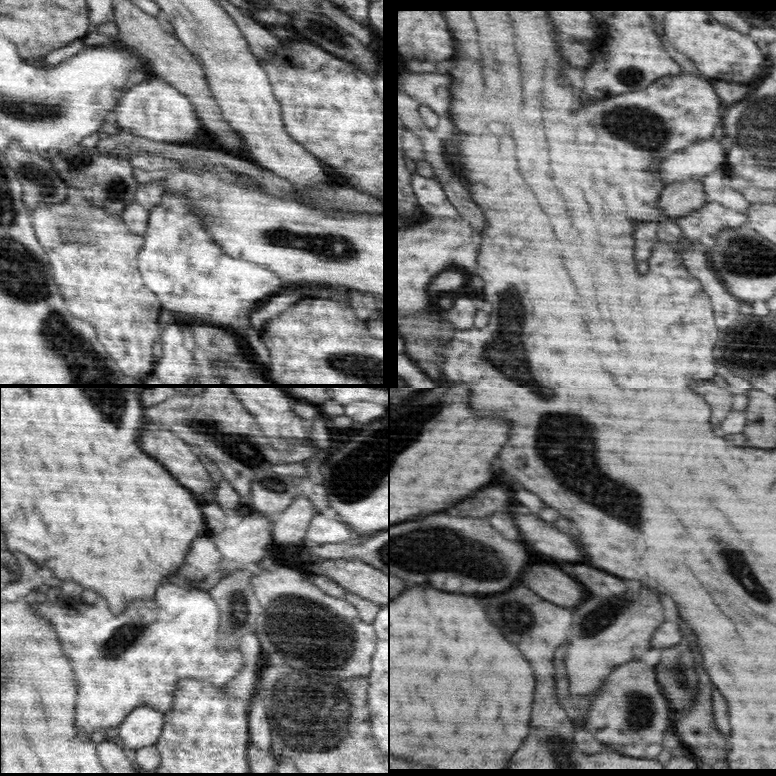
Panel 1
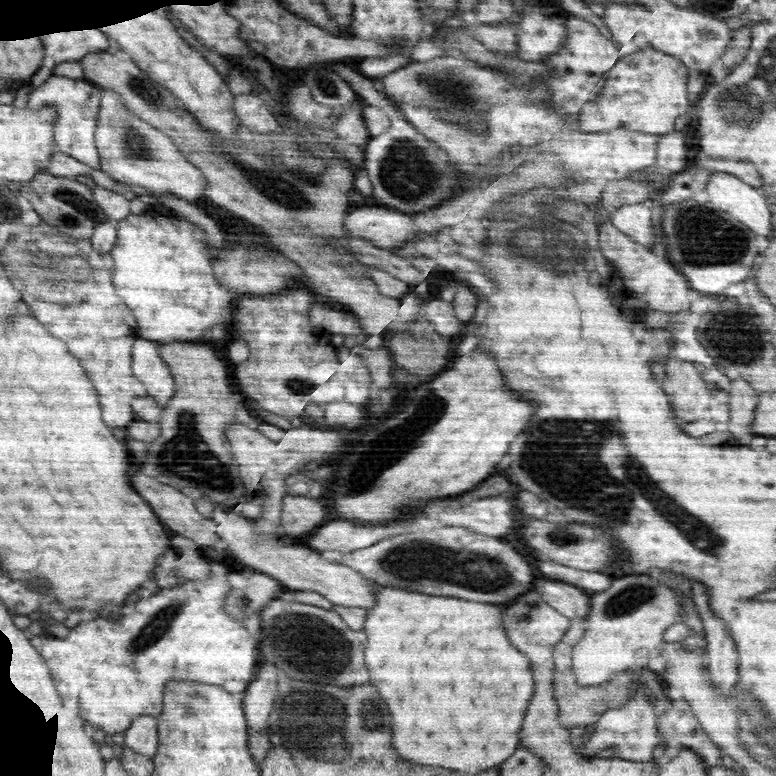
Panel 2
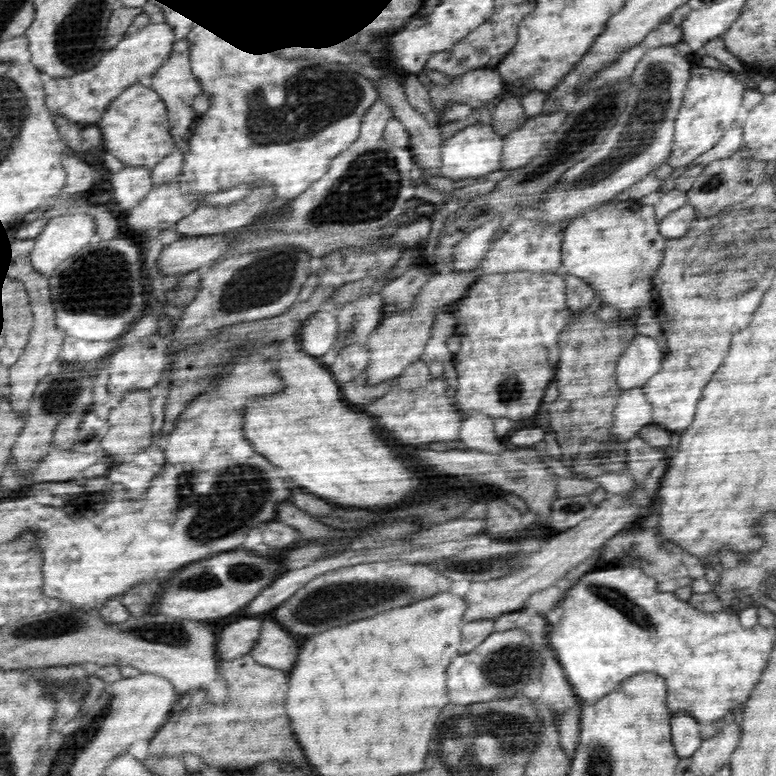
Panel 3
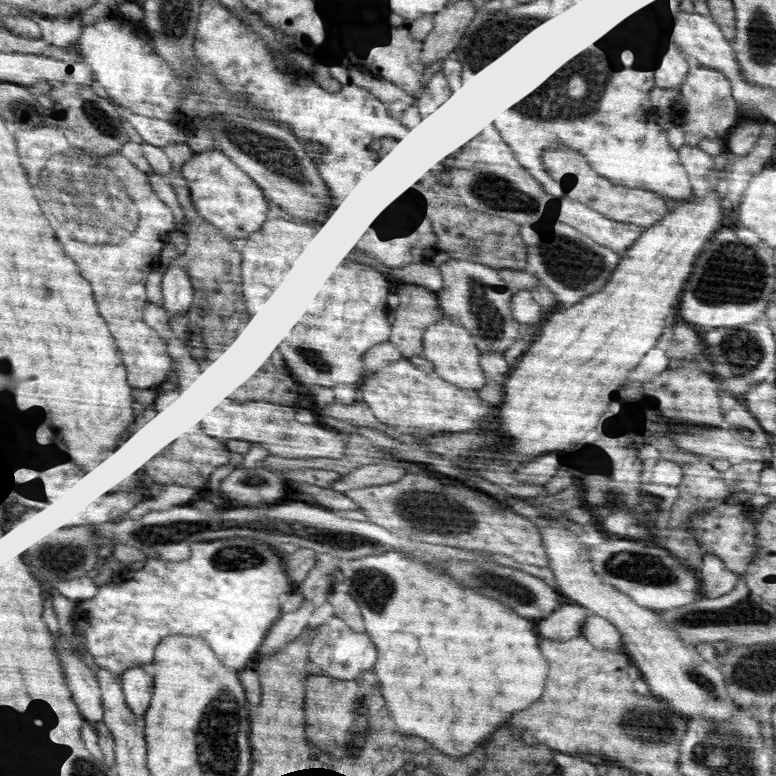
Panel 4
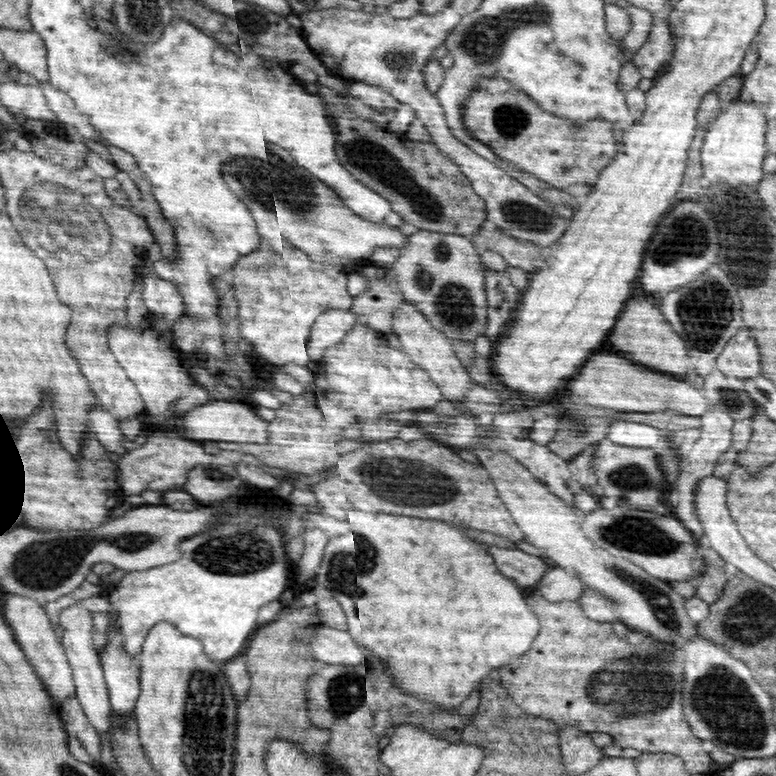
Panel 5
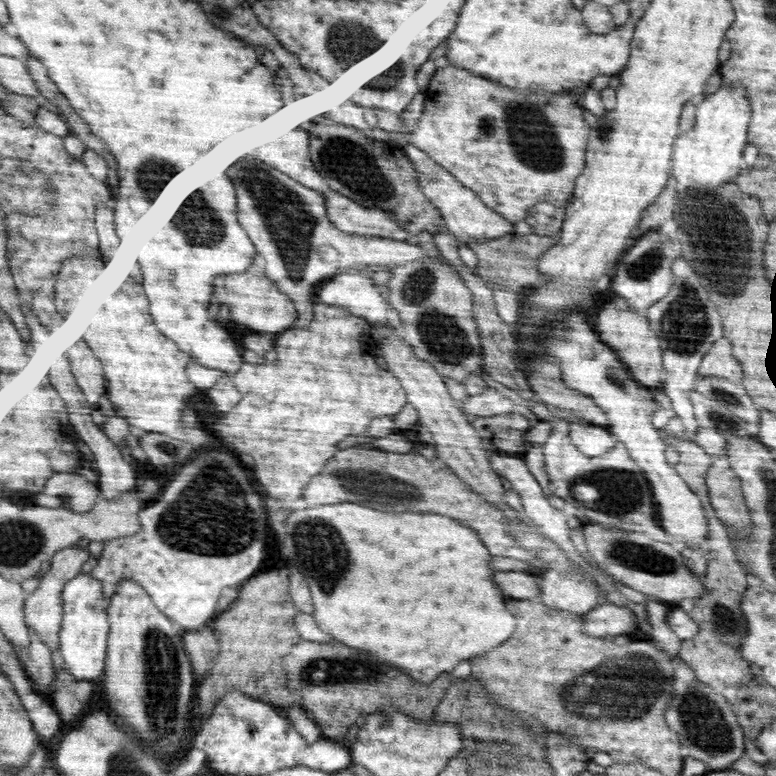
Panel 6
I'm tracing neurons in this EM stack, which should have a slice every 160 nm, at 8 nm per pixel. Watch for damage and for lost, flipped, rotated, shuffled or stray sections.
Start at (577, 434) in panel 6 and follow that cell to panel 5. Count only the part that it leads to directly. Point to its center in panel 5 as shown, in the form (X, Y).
(629, 434)

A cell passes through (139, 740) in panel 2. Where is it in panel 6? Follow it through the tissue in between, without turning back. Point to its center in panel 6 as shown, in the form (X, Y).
(84, 633)

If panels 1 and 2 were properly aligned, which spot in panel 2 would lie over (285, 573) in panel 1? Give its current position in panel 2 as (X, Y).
(278, 587)

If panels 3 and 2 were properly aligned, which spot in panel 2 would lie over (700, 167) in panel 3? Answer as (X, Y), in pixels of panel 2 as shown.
(78, 174)

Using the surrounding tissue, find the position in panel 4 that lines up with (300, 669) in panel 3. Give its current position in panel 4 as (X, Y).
(520, 651)

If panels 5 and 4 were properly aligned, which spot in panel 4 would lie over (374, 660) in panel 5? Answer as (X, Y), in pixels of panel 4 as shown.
(391, 684)

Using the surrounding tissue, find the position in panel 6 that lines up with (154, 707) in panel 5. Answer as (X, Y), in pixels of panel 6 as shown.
(119, 689)

